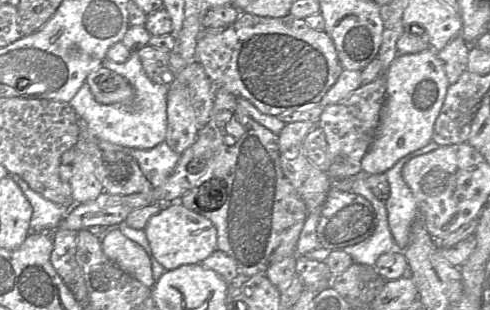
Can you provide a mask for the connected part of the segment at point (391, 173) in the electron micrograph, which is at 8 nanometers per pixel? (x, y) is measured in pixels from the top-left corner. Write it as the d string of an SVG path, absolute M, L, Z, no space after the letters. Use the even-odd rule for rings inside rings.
M432 140L426 146L401 158L386 171L390 186L390 194L385 201L388 222L396 248L399 250L404 251L407 248L410 242L411 226L417 219L421 219L417 200L403 179L402 169L412 158L429 153L438 147L439 145Z

